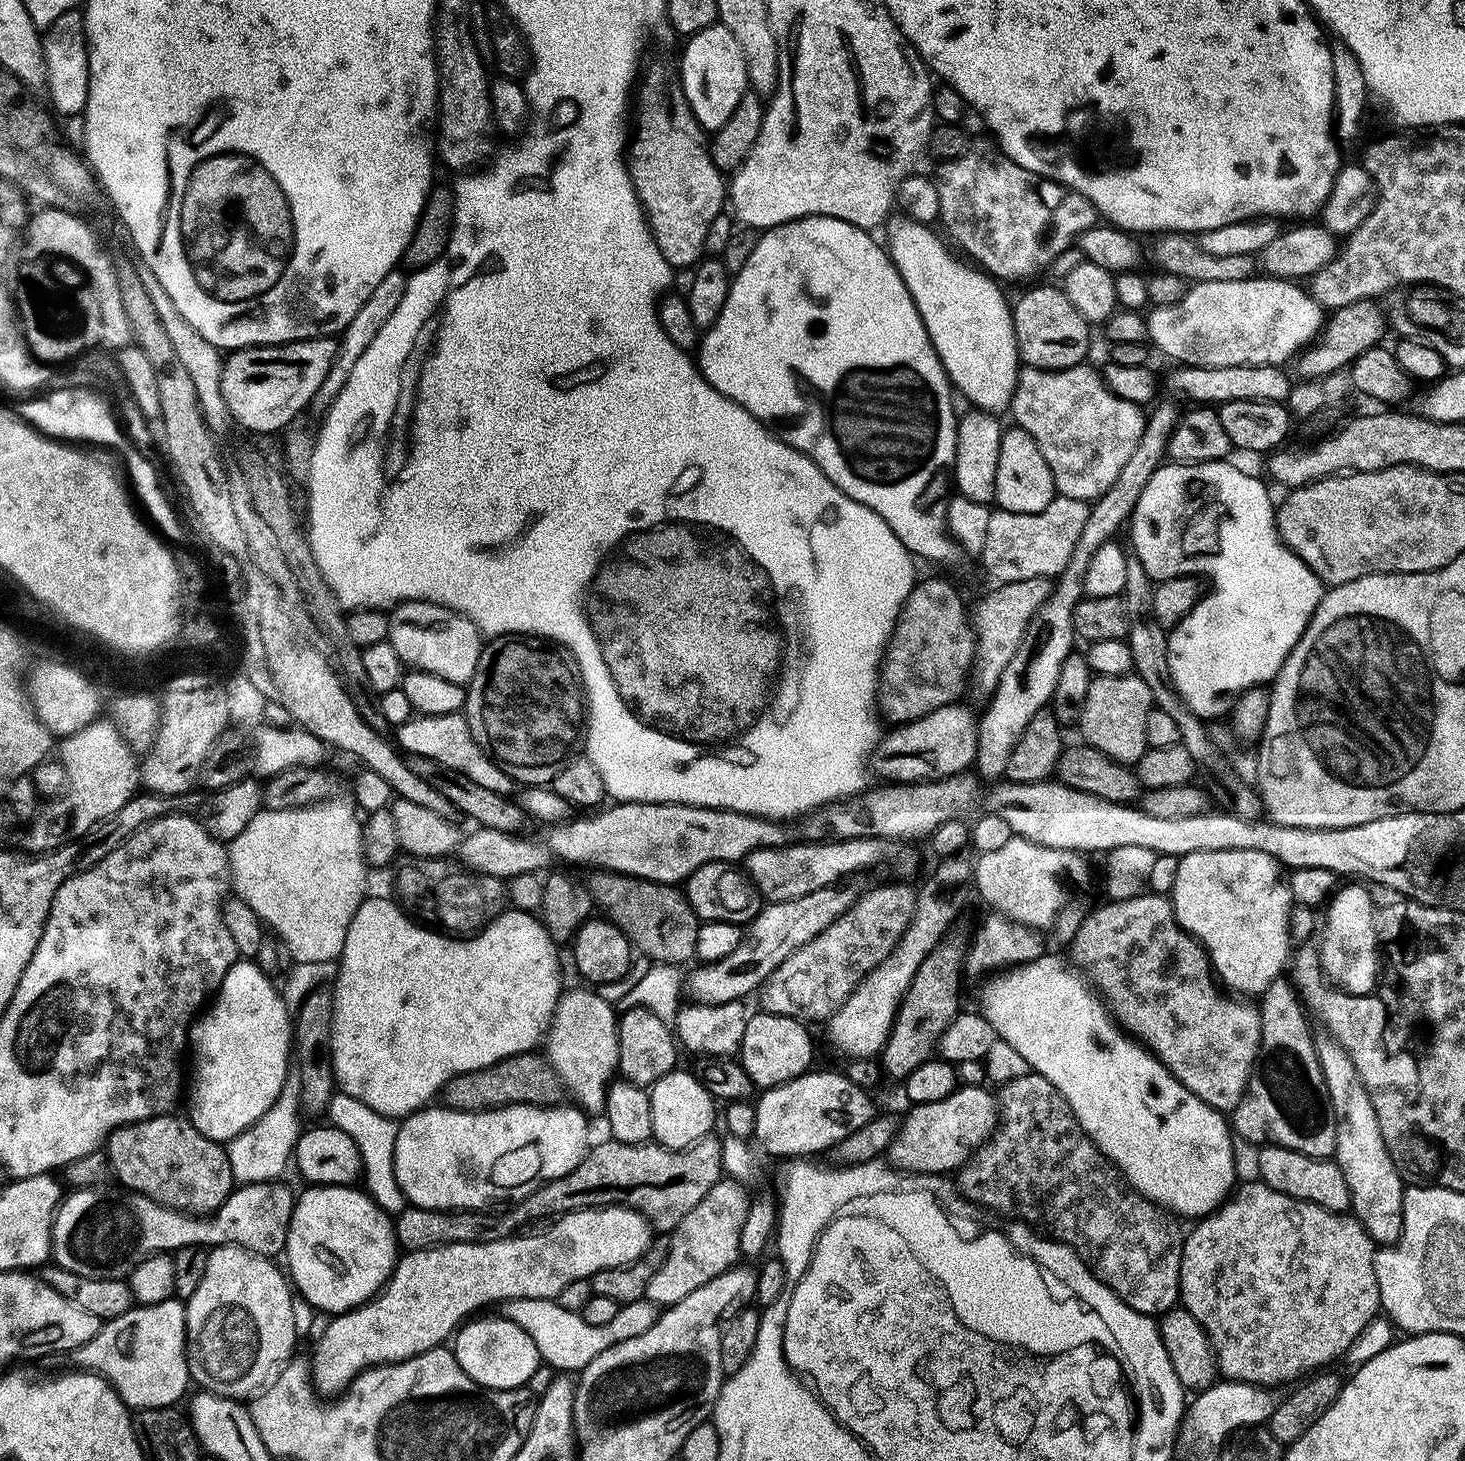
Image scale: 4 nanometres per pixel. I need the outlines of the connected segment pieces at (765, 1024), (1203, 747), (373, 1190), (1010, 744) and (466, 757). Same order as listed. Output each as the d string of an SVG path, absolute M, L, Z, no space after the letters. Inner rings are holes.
M763 1010L757 1012L757 1016L755 1013L748 1017L746 1034L738 1053L740 1065L744 1067L746 1074L750 1074L753 1085L760 1090L773 1088L809 1071L813 1067L809 1025L794 1016L783 1016Z
M1135 554L1127 555L1126 560L1126 586L1122 593L1122 599L1126 603L1126 611L1129 614L1129 630L1127 641L1131 650L1133 671L1150 687L1153 705L1174 718L1178 725L1180 743L1190 753L1190 758L1197 764L1199 769L1203 768L1214 776L1217 784L1226 792L1219 794L1219 804L1224 812L1234 813L1235 816L1247 820L1259 820L1266 812L1264 800L1261 799L1259 791L1249 782L1238 778L1233 764L1222 754L1221 748L1217 746L1215 737L1207 730L1207 724L1200 716L1194 714L1188 708L1188 704L1180 696L1173 685L1173 678L1169 668L1168 637L1167 629L1164 629L1153 614L1153 590L1154 582L1146 574L1145 567Z
M337 1091L332 1096L326 1116L327 1119L330 1118L329 1123L333 1127L340 1128L344 1133L349 1134L358 1146L362 1176L364 1183L367 1184L365 1187L375 1203L389 1215L397 1216L403 1213L408 1203L404 1191L397 1186L397 1176L393 1168L394 1141L399 1128L397 1121L389 1116L378 1114L364 1102L351 1098L350 1095L341 1091Z
M1171 399L1162 400L1151 409L1152 413L1147 413L1144 433L1142 438L1138 438L1138 446L1134 446L1134 454L1130 454L1130 462L1122 466L1122 471L1118 478L1114 478L1110 490L1091 501L1086 526L1082 526L1082 535L1074 546L1074 554L1070 554L1070 560L1059 576L1055 577L1052 592L1028 624L1014 658L1010 658L1006 670L1002 670L1002 678L992 699L987 701L985 708L988 709L984 716L982 712L979 717L980 734L974 768L981 781L996 782L1004 776L1006 762L1010 762L1010 754L1014 752L1018 738L1022 738L1022 730L1030 726L1030 718L1034 718L1034 714L1045 711L1051 705L1054 686L1058 686L1058 674L1062 671L1062 662L1066 662L1068 655L1074 651L1075 644L1072 643L1077 643L1078 640L1074 612L1080 600L1085 597L1084 583L1090 558L1094 558L1099 547L1117 539L1120 527L1123 524L1125 527L1131 521L1134 506L1138 504L1138 498L1142 498L1146 482L1150 482L1150 474L1154 474L1154 470L1165 463L1168 439L1176 428L1178 411L1171 404Z
M416 714L406 723L399 725L395 729L395 734L397 740L395 743L401 753L433 759L437 766L461 772L492 791L508 794L511 793L511 788L514 788L513 780L480 749L478 742L474 742L474 734L470 734L470 726L463 715L422 716Z

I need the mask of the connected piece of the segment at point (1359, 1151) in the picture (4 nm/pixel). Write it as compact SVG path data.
M1335 1038L1316 1040L1316 1053L1326 1078L1326 1090L1330 1090L1330 1102L1336 1119L1336 1165L1346 1178L1346 1186L1352 1195L1351 1215L1370 1234L1373 1244L1387 1246L1396 1243L1402 1234L1404 1213L1405 1177L1401 1176L1392 1156L1388 1153L1382 1130L1378 1126L1378 1114L1374 1114L1374 1102L1366 1094L1366 1086L1354 1066L1351 1054Z

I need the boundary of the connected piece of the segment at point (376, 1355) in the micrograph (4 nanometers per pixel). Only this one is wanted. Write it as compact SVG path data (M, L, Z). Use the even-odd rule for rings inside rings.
M623 1206L566 1212L556 1222L549 1232L540 1232L537 1236L513 1234L505 1240L494 1242L443 1244L417 1252L405 1251L397 1259L388 1283L371 1300L349 1312L333 1315L329 1319L332 1321L321 1330L316 1349L310 1355L313 1388L321 1397L335 1398L345 1392L358 1373L368 1368L377 1368L380 1364L397 1364L431 1348L441 1347L448 1335L449 1339L461 1324L484 1310L479 1308L487 1304L496 1306L518 1298L555 1300L569 1282L587 1280L598 1270L634 1262L634 1258L641 1256L654 1239L654 1229L645 1216Z

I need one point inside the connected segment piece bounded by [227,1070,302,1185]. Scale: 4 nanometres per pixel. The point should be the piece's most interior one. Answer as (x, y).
(258, 1156)

